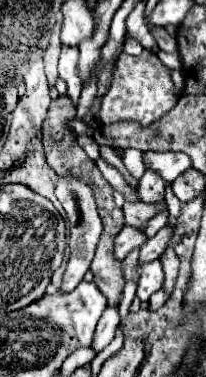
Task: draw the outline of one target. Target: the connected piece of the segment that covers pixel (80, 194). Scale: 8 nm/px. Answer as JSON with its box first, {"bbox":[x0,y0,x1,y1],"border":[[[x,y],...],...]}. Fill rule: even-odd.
{"bbox":[55,176,103,294],"border":[[[57,176],[55,196],[61,202],[63,210],[67,212],[67,220],[69,220],[69,234],[67,234],[69,260],[67,260],[67,270],[65,270],[63,282],[61,282],[61,292],[67,294],[67,292],[73,292],[77,288],[77,284],[83,280],[85,272],[89,270],[91,260],[95,256],[95,248],[99,244],[99,236],[103,232],[103,224],[101,224],[101,218],[97,214],[93,190],[85,180],[81,180],[77,176]]]}

